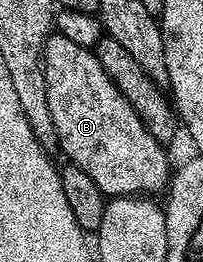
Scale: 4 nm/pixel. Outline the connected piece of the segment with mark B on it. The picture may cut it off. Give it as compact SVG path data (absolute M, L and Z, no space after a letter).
M51 35L42 49L42 70L58 147L73 168L84 171L107 198L158 195L154 193L167 188L172 164L162 150L163 142L150 134L132 103L108 79L94 49L76 47L68 39Z

